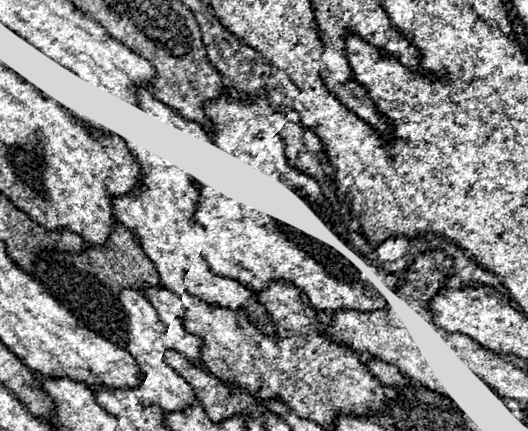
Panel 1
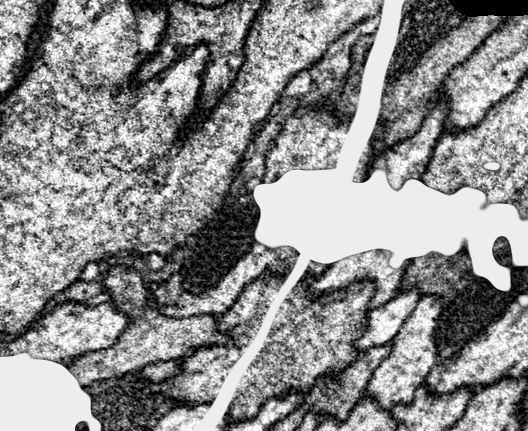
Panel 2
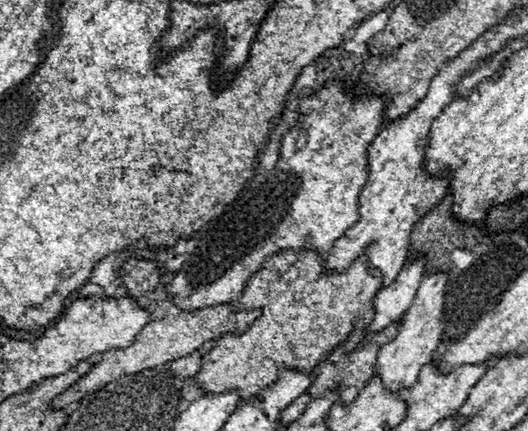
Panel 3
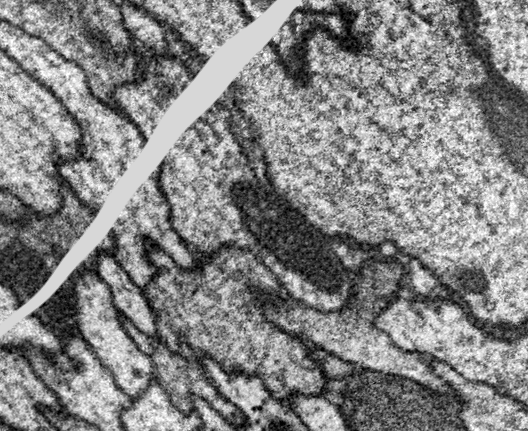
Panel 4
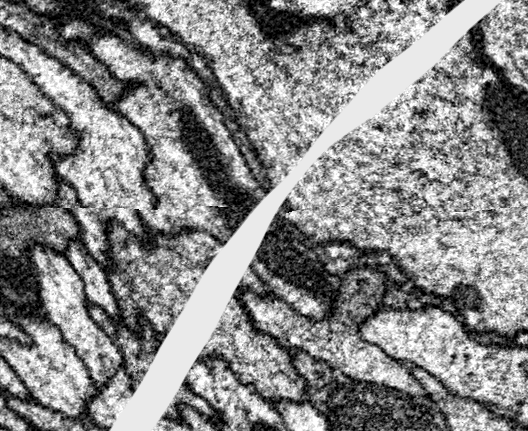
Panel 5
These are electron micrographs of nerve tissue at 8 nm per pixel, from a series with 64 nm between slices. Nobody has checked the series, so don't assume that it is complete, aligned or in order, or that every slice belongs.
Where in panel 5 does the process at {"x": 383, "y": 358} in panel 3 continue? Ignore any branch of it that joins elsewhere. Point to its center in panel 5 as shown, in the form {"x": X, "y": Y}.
{"x": 61, "y": 292}

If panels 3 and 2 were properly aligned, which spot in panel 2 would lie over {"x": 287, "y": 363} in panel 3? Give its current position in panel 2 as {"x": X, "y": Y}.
{"x": 289, "y": 371}

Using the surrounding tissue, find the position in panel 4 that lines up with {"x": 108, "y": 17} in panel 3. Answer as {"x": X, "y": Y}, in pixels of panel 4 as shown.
{"x": 422, "y": 28}

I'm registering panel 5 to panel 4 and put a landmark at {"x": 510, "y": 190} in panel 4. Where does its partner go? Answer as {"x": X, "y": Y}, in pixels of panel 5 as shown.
{"x": 517, "y": 215}

